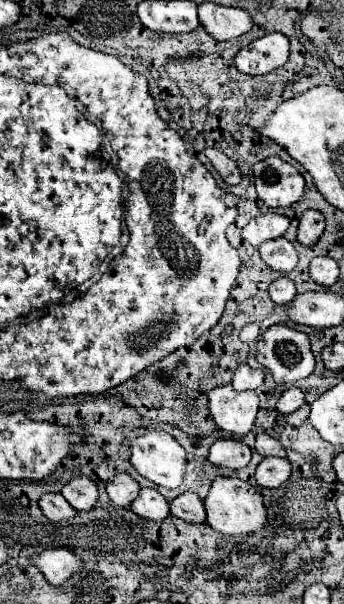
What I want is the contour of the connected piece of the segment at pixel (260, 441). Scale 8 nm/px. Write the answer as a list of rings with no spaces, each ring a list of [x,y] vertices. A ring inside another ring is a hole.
[[[259,433],[259,435],[255,437],[255,449],[257,449],[263,457],[267,457],[267,455],[285,457],[283,445],[281,445],[277,439],[273,439],[271,435],[265,435],[265,433]]]

